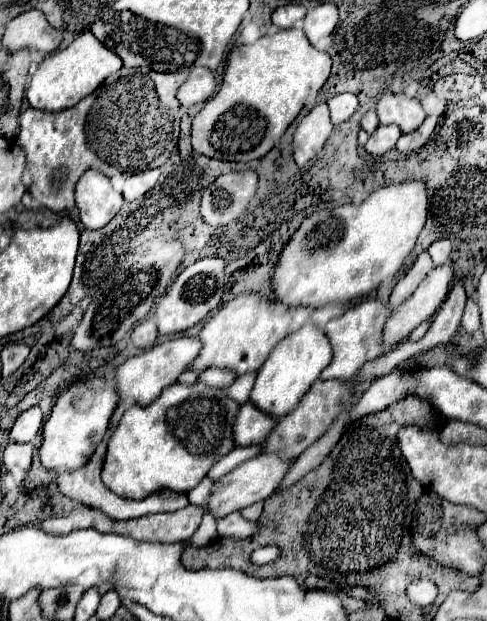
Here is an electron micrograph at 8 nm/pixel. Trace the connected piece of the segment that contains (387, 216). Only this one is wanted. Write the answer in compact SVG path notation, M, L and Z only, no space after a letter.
M403 182L375 190L361 204L343 204L343 206L313 212L301 222L301 226L293 232L291 240L279 252L279 260L269 280L277 300L283 302L285 306L303 306L317 310L327 304L339 304L339 302L343 304L369 296L373 290L377 290L377 286L383 280L393 278L403 266L427 220L427 206L429 206L429 198L425 184Z

